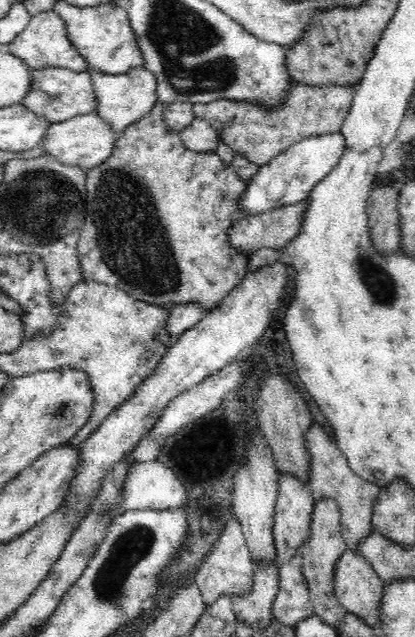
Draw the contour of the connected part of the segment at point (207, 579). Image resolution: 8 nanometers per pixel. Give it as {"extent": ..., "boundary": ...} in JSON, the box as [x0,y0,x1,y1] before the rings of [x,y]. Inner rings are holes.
{"extent":[194,516,254,606],"boundary":[[[236,516],[229,519],[220,530],[208,556],[203,559],[194,578],[206,606],[217,604],[217,600],[223,595],[233,598],[233,595],[249,594],[248,592],[254,584],[254,562],[251,559],[251,551],[248,549],[245,535],[241,530],[241,523]]]}

